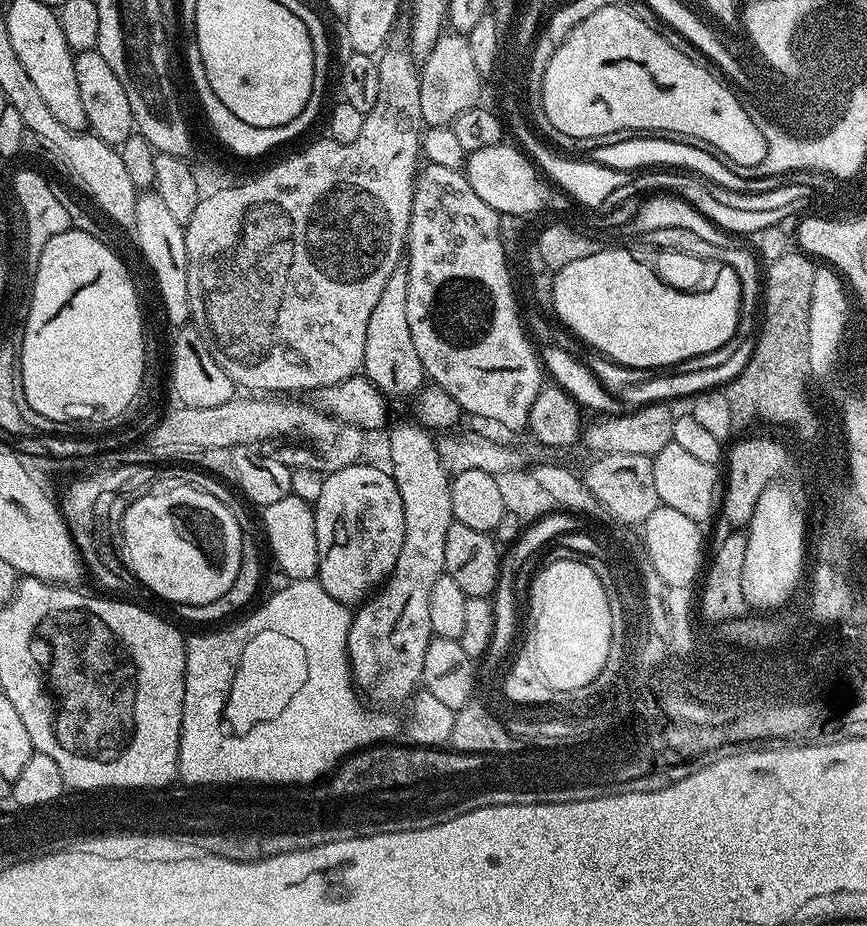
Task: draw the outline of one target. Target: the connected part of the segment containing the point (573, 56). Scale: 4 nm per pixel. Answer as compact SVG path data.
M627 8L598 10L598 14L590 14L590 18L586 18L586 22L574 26L571 34L557 48L551 49L549 65L546 66L545 78L542 80L540 108L542 114L544 112L543 119L550 126L554 126L554 130L558 130L562 134L570 134L570 138L594 138L598 134L614 134L614 130L634 130L638 134L651 134L653 132L690 134L690 138L702 138L702 142L710 142L710 146L714 146L714 150L722 150L722 154L726 154L729 163L733 164L739 158L739 164L756 164L756 160L761 160L764 157L764 139L760 137L760 132L756 132L756 128L752 128L752 124L748 124L748 116L744 116L744 112L740 112L743 106L736 108L736 102L740 99L739 95L734 92L728 96L732 88L730 87L727 92L724 92L729 85L715 71L712 71L713 73L707 72L702 65L695 64L686 53L680 51L684 50L675 44L666 42L659 34L654 34L654 30L650 30L650 26L646 26L646 22L639 20Z

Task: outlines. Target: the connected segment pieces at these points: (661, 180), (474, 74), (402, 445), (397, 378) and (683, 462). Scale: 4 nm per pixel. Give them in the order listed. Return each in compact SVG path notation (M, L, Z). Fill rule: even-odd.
M646 170L631 177L624 186L613 190L612 193L607 196L606 200L604 200L600 208L602 212L608 212L616 209L618 205L622 204L624 200L630 199L630 197L651 192L667 192L671 195L683 198L684 201L690 202L699 213L703 214L706 219L714 222L725 232L734 236L738 236L738 234L752 234L752 236L754 236L768 227L787 223L786 220L798 213L798 215L805 213L808 210L806 208L810 202L809 197L805 195L802 198L794 198L789 205L778 206L777 209L742 210L741 207L730 206L728 203L724 202L723 199L720 199L718 196L715 197L708 191L710 191L709 187L699 177L691 173L676 170Z
M455 30L441 34L438 42L434 42L434 48L430 50L430 54L423 57L419 70L422 121L427 127L447 128L456 121L458 114L477 107L481 103L482 73L474 66L467 35Z
M393 423L387 429L388 456L392 459L390 474L398 486L398 494L402 494L404 515L402 550L398 550L398 562L394 562L394 570L388 575L388 579L384 581L379 591L371 598L365 599L355 609L348 635L348 666L352 669L353 685L362 693L363 699L372 706L400 703L403 705L417 691L421 683L426 662L426 646L433 637L430 626L430 590L434 587L434 582L438 582L438 578L445 575L446 530L450 530L450 526L454 523L450 506L452 482L440 461L437 441L432 438L433 433L423 424L411 423L396 425Z
M399 266L390 274L390 279L386 281L386 287L374 306L374 314L370 314L370 322L366 326L366 350L362 372L385 398L415 397L426 384L422 358L418 358L418 350L414 350L414 338L410 338L410 321L406 319L407 281L407 267Z
M674 443L662 446L662 450L658 450L652 457L652 465L654 487L658 489L658 498L663 507L679 510L681 514L686 514L686 518L701 526L707 525L707 520L709 523L719 513L722 472L717 465L694 458L687 450L682 450L682 446Z

